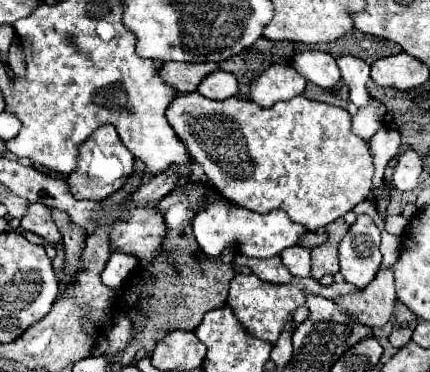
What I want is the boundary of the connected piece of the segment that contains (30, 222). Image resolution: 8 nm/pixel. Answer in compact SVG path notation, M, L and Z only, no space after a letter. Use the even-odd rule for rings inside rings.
M33 202L27 208L27 214L21 218L21 228L41 236L47 242L61 242L61 234L51 218L51 210L45 204Z

